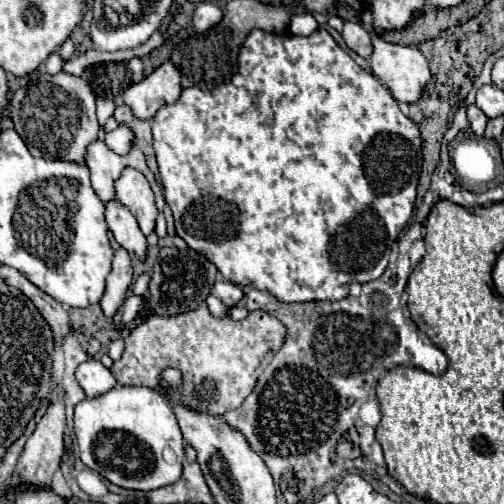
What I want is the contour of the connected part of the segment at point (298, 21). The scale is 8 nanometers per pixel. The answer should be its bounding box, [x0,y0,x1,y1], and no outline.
[289,13,317,35]

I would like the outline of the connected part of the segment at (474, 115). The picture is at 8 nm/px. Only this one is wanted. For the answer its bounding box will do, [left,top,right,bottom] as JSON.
[467,105,489,137]

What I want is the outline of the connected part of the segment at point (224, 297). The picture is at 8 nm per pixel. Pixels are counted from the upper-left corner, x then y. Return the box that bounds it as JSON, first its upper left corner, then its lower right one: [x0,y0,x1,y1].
[211,279,243,307]

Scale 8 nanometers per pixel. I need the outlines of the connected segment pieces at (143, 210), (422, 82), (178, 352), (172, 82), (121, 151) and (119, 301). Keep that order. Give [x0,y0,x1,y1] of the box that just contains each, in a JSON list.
[[115,167,159,235],[361,7,431,103],[111,303,287,415],[125,61,181,119],[105,123,135,155],[101,247,133,317]]

